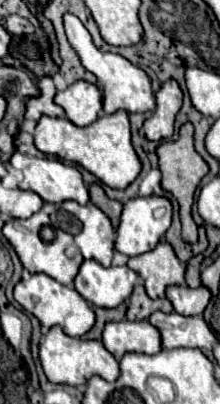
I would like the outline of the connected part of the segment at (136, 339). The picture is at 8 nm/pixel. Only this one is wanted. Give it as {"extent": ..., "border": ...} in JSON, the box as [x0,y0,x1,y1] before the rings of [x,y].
{"extent":[102,321,162,361],"border":[[[118,321],[118,323],[106,323],[104,335],[102,335],[104,347],[120,361],[124,353],[146,353],[154,355],[162,349],[160,343],[160,331],[144,321]]]}

